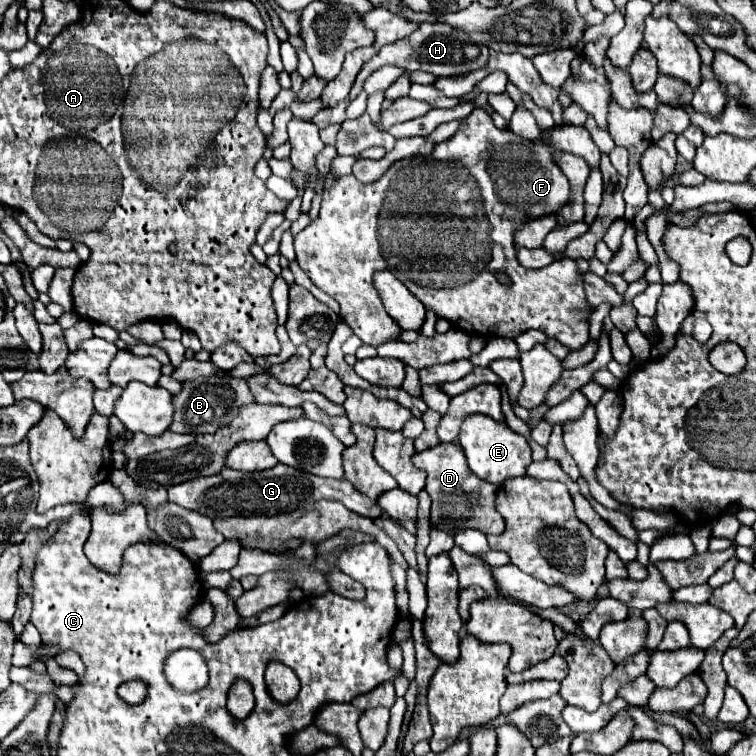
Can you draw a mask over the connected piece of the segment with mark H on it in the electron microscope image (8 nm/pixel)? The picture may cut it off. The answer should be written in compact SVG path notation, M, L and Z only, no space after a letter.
M422 23L420 29L416 29L404 41L384 45L378 51L378 55L374 55L364 65L364 69L360 71L360 75L356 77L356 81L352 85L350 99L356 99L356 95L362 91L362 83L366 81L366 77L384 65L396 65L406 71L428 71L428 73L434 73L436 77L460 77L460 75L468 75L472 71L478 71L480 67L484 67L484 63L488 63L488 55L490 55L490 49L486 45L464 43L464 31L460 31L456 27L450 27L446 23Z

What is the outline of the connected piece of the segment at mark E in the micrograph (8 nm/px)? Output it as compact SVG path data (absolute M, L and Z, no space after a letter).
M470 415L464 419L458 435L458 443L464 447L468 467L484 481L490 481L494 485L504 483L504 479L514 475L524 475L528 463L532 463L532 449L528 441L514 433L506 423L496 423L494 419L488 419L488 415Z

